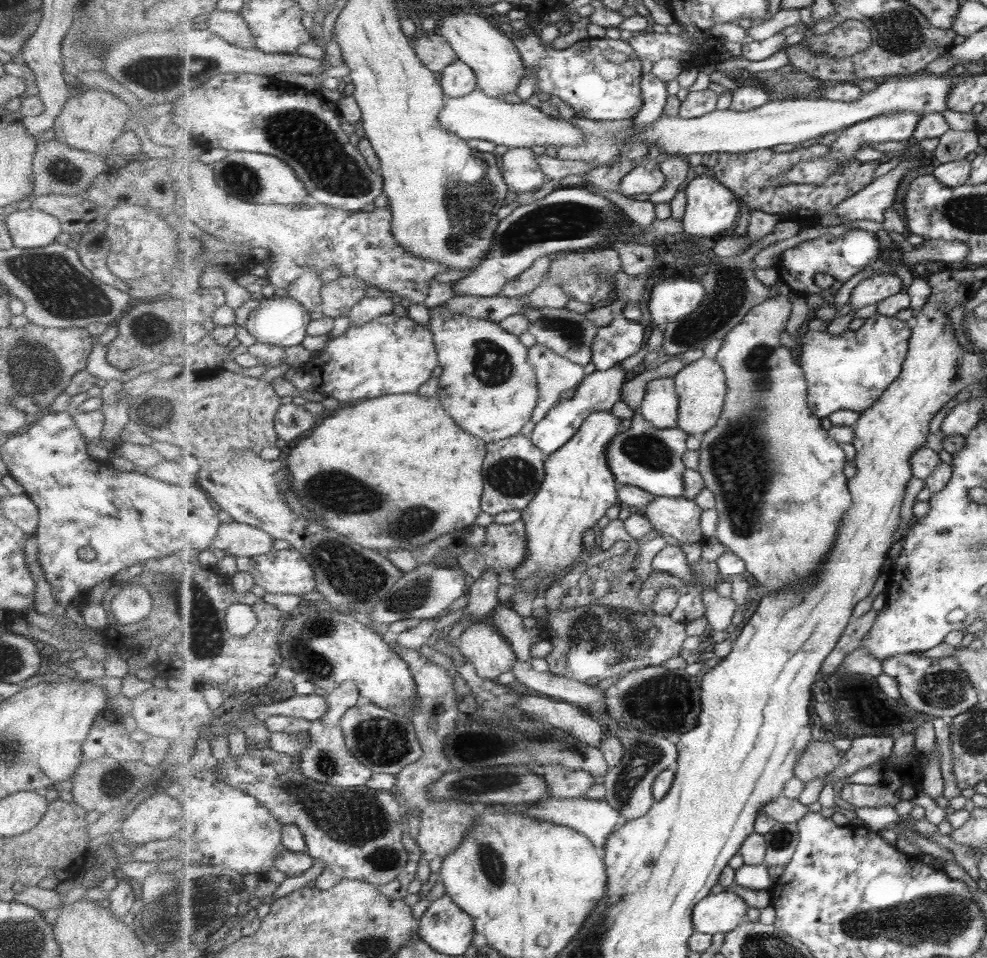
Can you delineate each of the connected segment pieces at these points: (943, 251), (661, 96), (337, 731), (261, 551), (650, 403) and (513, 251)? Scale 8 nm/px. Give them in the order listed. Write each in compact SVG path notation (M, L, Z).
M932 240L925 241L919 250L906 252L902 255L901 260L904 265L916 269L920 262L933 261L942 262L944 264L951 262L961 262L967 258L970 248L968 244L960 240Z
M652 72L642 78L642 110L634 116L633 122L640 130L657 122L671 101L671 95L667 90L667 84Z
M317 720L309 731L312 734L313 744L301 752L302 764L300 766L307 778L340 787L362 787L370 782L375 772L354 756L347 746L346 737L343 736L339 724L327 729Z
M232 520L222 523L210 550L224 550L228 555L254 557L269 554L273 549L273 538L266 530Z
M673 378L653 380L639 413L657 428L679 428L680 399Z
M589 186L562 187L538 201L525 202L508 217L501 219L493 248L486 260L474 272L456 280L452 285L455 294L459 296L497 296L502 294L508 282L529 270L544 256L613 246L617 240L623 239L626 242L627 237L638 231L635 222L621 208L592 192Z

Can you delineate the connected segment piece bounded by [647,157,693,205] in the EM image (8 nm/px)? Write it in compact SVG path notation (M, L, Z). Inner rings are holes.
M663 157L660 167L666 174L666 185L662 186L659 191L648 195L647 200L653 205L671 202L675 194L683 189L692 177L693 167L686 158Z

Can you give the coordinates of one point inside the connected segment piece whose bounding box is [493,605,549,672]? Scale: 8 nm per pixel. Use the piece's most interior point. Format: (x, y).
(508, 622)

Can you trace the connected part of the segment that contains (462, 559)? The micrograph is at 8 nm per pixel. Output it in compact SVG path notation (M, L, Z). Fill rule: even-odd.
M520 518L508 525L492 523L487 529L486 542L478 549L458 556L458 562L467 575L478 579L489 571L503 573L515 570L527 556L526 521Z

